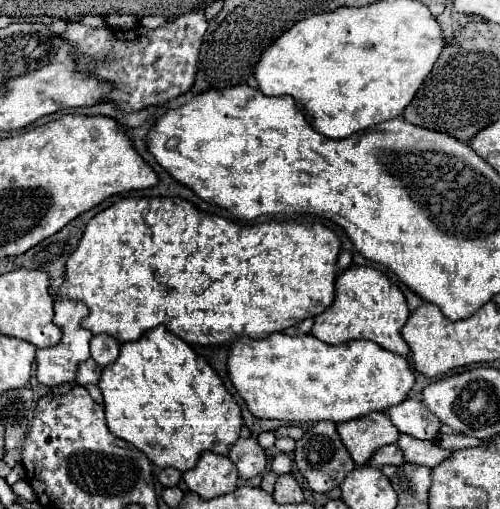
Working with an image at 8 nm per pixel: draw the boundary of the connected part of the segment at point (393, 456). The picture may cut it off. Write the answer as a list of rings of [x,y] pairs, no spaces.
[[[395,443],[381,447],[369,461],[369,465],[377,467],[377,469],[381,469],[383,465],[401,465],[401,463],[405,463],[405,455],[401,453],[399,445],[395,445]]]

